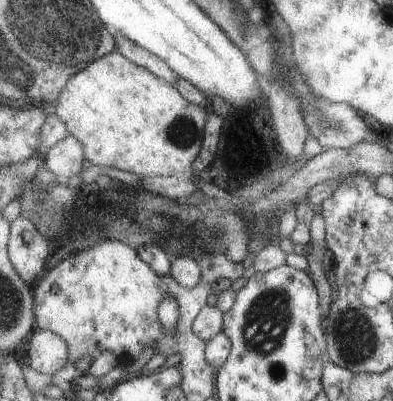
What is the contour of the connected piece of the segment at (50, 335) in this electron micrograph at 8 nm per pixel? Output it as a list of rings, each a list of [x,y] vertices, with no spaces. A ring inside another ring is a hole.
[[[37,328],[27,343],[32,369],[52,375],[66,367],[69,361],[69,345],[57,333]]]

